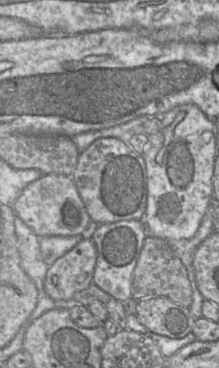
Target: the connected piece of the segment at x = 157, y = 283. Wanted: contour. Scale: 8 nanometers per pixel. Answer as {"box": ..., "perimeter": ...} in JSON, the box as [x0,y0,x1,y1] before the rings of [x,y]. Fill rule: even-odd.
{"box":[131,236,192,308],"perimeter":[[[153,236],[146,237],[133,272],[131,295],[136,301],[159,296],[187,308],[191,306],[192,289],[187,270],[167,241]]]}

